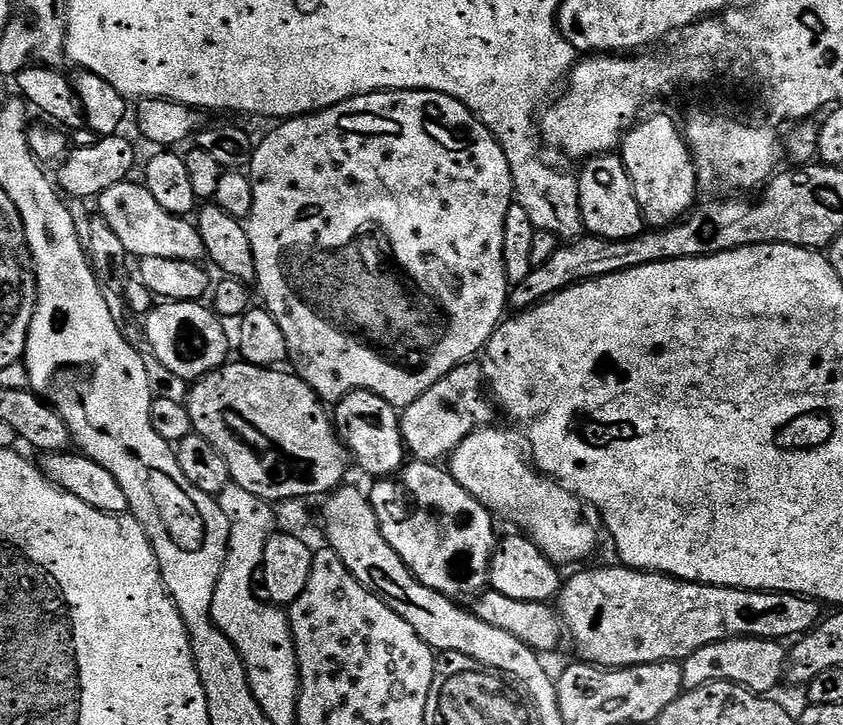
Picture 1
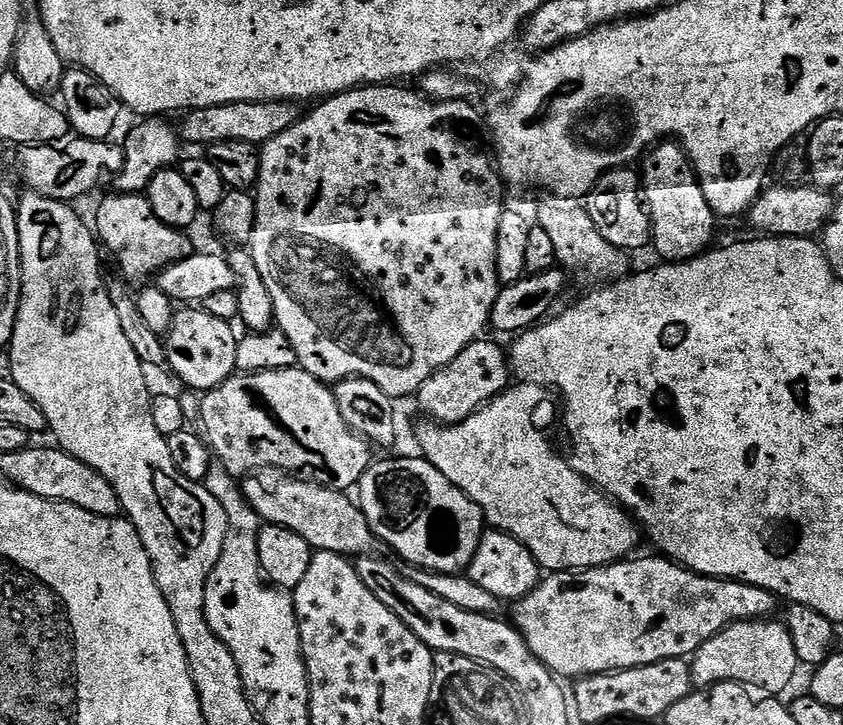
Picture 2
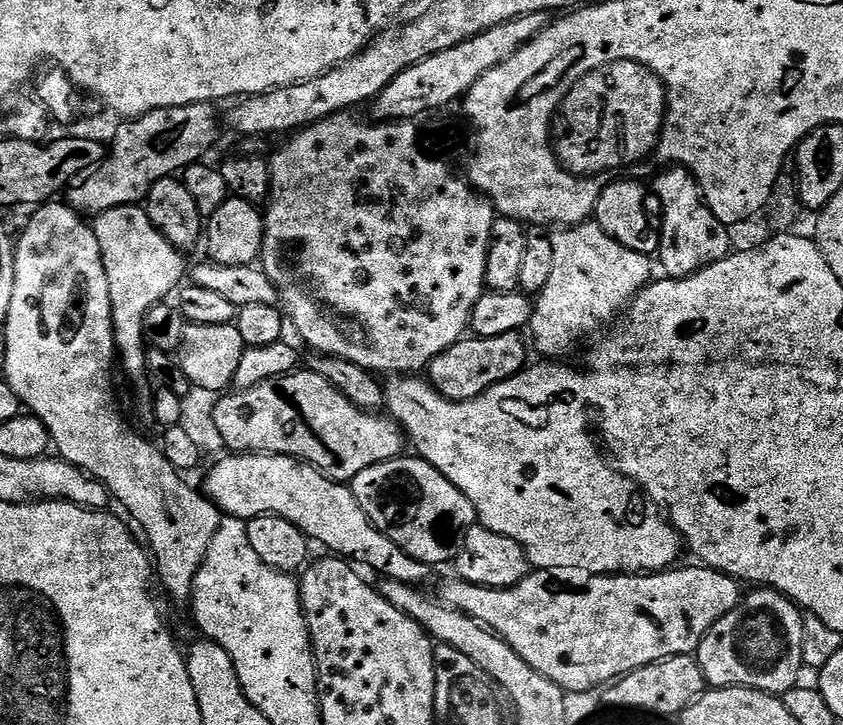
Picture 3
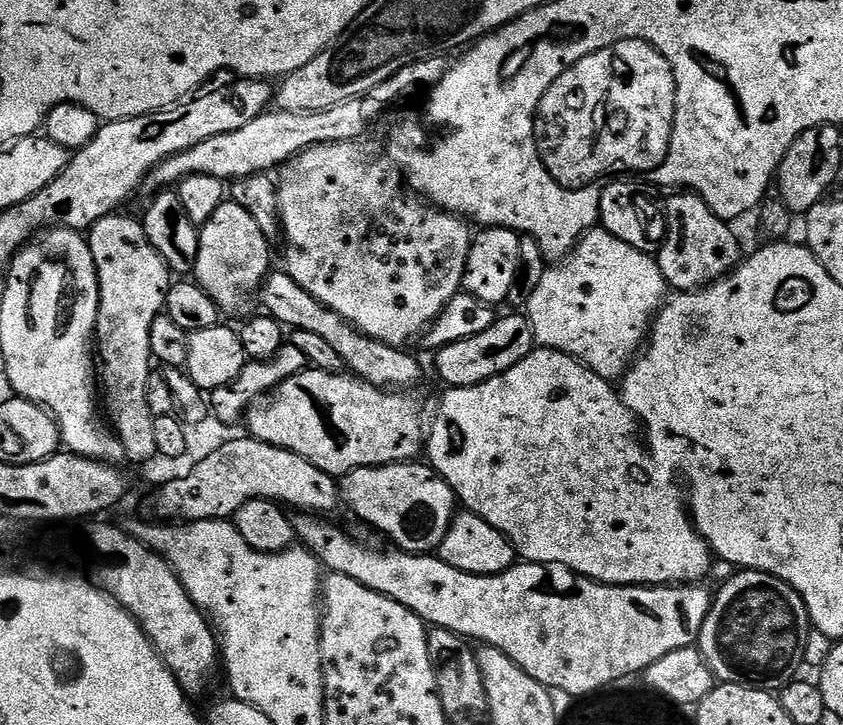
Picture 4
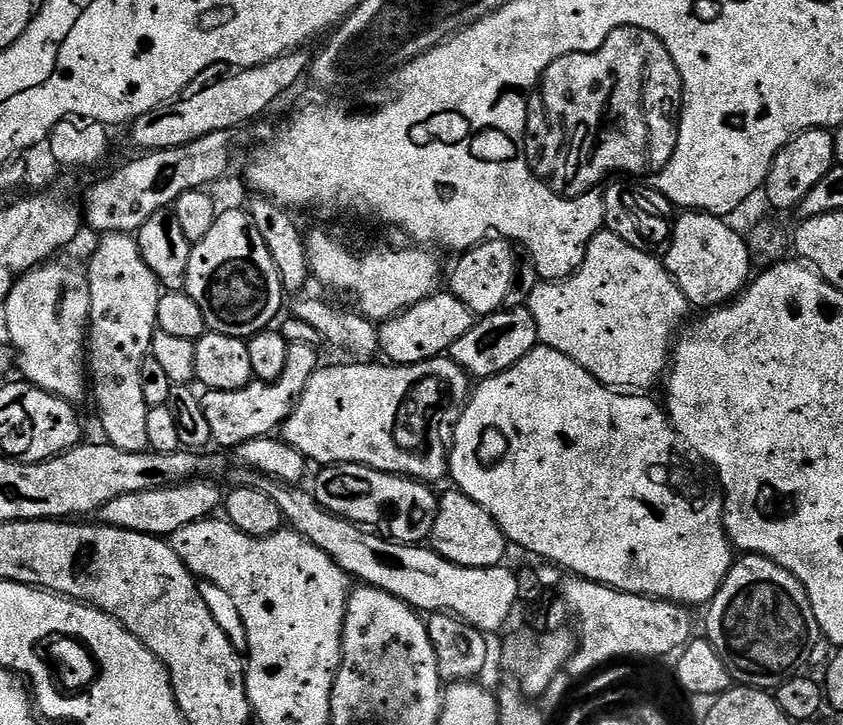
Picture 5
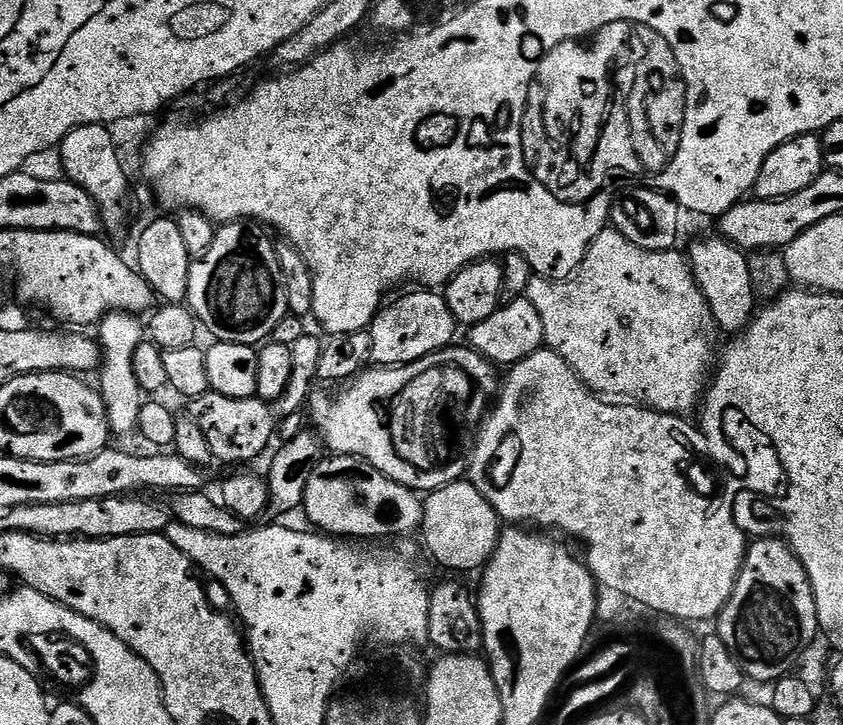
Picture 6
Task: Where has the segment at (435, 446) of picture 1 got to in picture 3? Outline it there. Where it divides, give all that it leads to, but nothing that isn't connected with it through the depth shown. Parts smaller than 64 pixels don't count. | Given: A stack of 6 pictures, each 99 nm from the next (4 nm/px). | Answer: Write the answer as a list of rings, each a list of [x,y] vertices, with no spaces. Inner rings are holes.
[[[511,332],[510,334],[498,334],[498,338],[482,338],[477,336],[475,338],[459,340],[457,344],[450,346],[442,354],[438,354],[438,358],[432,360],[426,369],[427,379],[432,387],[438,389],[448,400],[478,398],[478,394],[490,390],[498,382],[502,382],[524,369],[526,361],[529,359],[529,357],[527,358],[529,345],[526,343],[526,340],[526,345],[524,345],[522,337],[523,335],[520,332]]]

